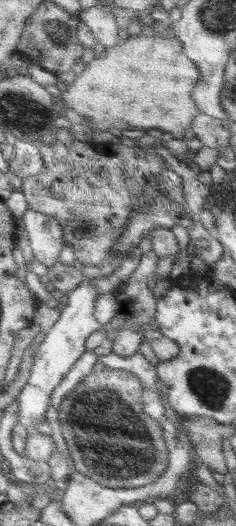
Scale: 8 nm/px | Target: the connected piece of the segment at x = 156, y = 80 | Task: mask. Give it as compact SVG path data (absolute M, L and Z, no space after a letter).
M139 34L129 36L127 41L106 48L103 55L86 65L85 71L77 75L61 93L61 102L77 111L89 121L93 129L108 131L110 127L123 129L160 129L172 133L175 138L183 138L186 129L191 127L193 117L200 113L191 98L193 87L199 83L199 69L182 52L181 40Z

